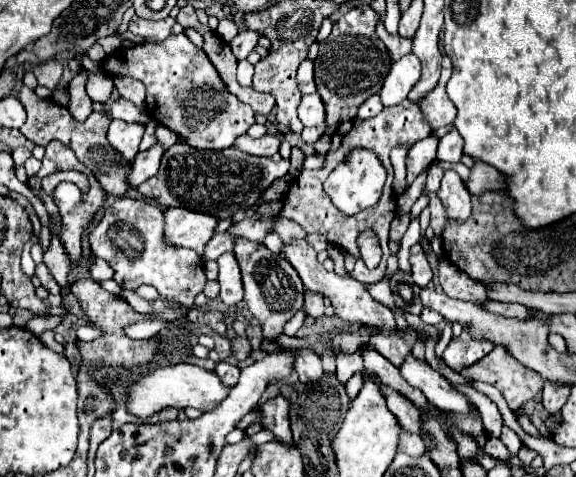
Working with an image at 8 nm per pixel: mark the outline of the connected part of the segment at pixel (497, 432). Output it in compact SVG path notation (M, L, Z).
M465 384L451 385L465 395L472 404L476 405L480 412L485 431L490 437L499 438L501 435L503 419L498 407L486 395L473 387Z

